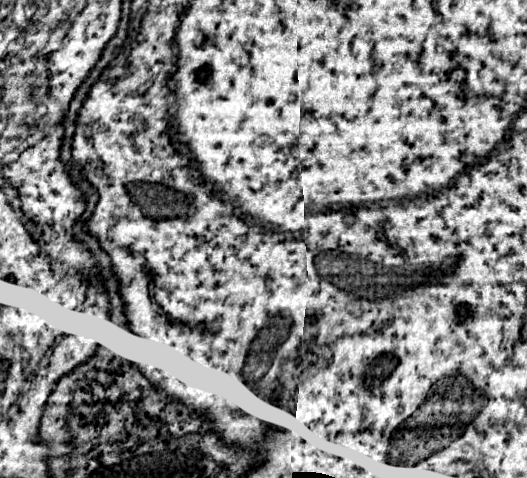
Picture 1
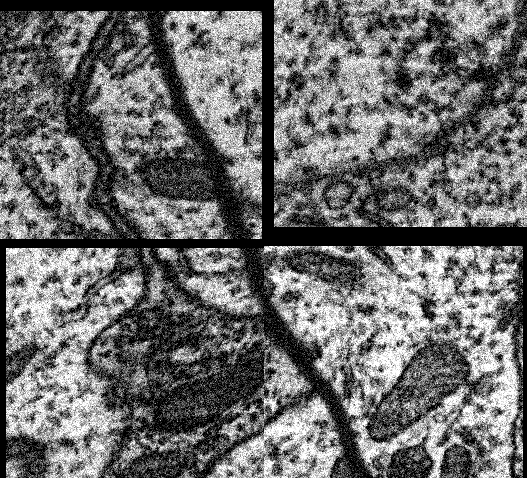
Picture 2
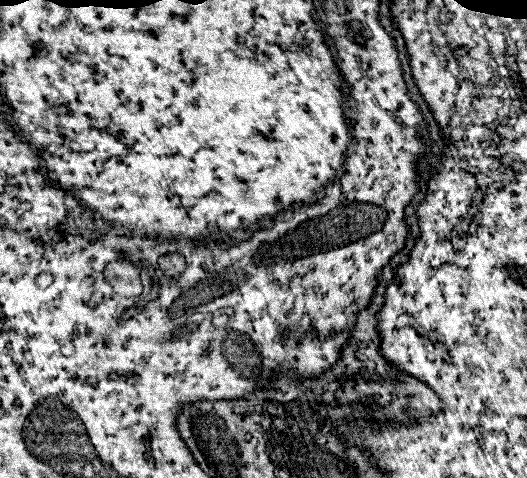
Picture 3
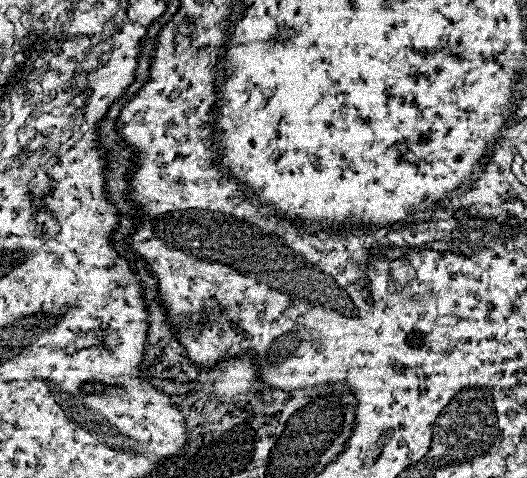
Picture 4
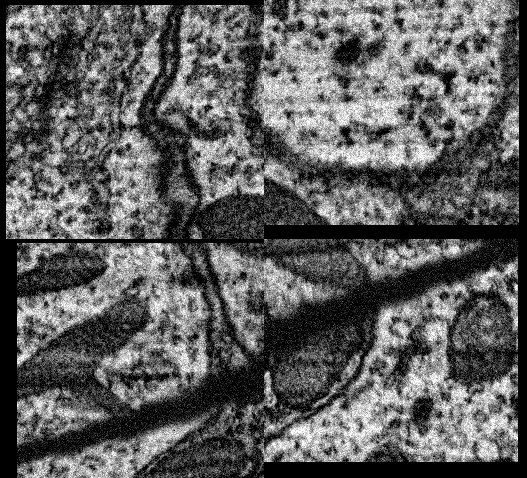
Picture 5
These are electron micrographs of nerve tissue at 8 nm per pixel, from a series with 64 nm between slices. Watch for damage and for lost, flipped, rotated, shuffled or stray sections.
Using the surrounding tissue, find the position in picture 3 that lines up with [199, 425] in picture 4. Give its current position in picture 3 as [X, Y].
[311, 421]

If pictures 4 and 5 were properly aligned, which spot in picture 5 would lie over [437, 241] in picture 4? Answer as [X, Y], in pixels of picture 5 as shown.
[462, 217]

